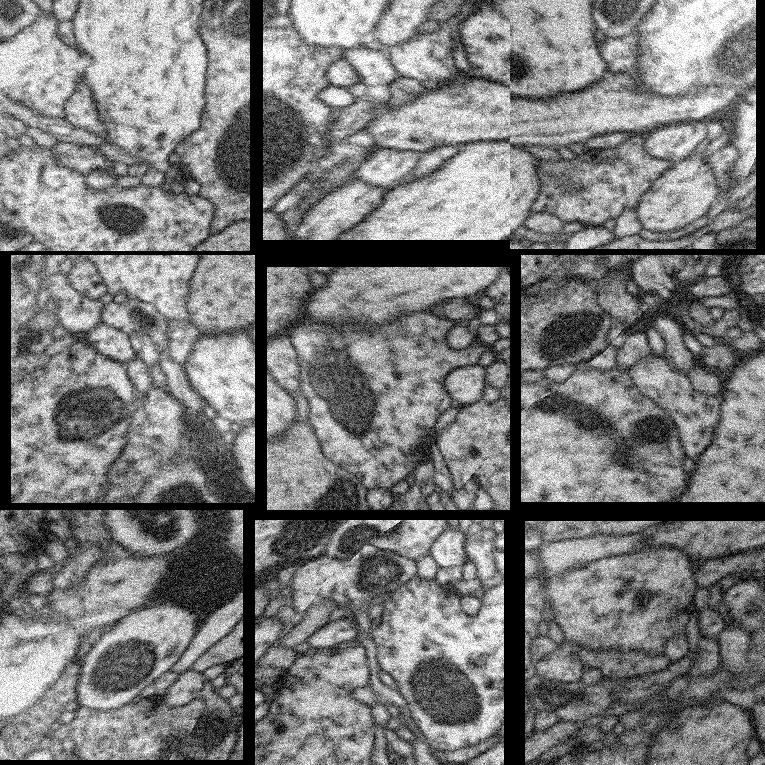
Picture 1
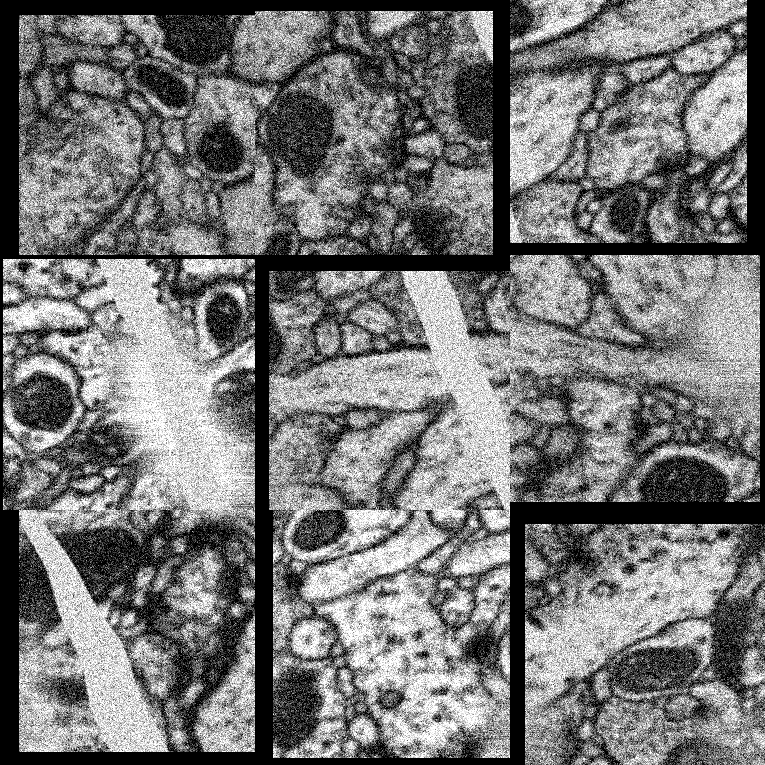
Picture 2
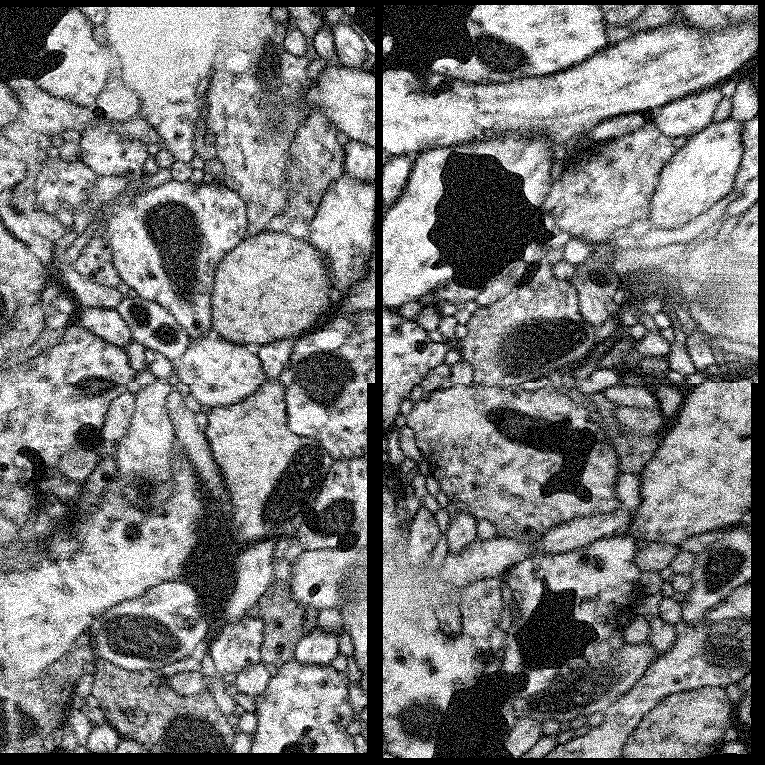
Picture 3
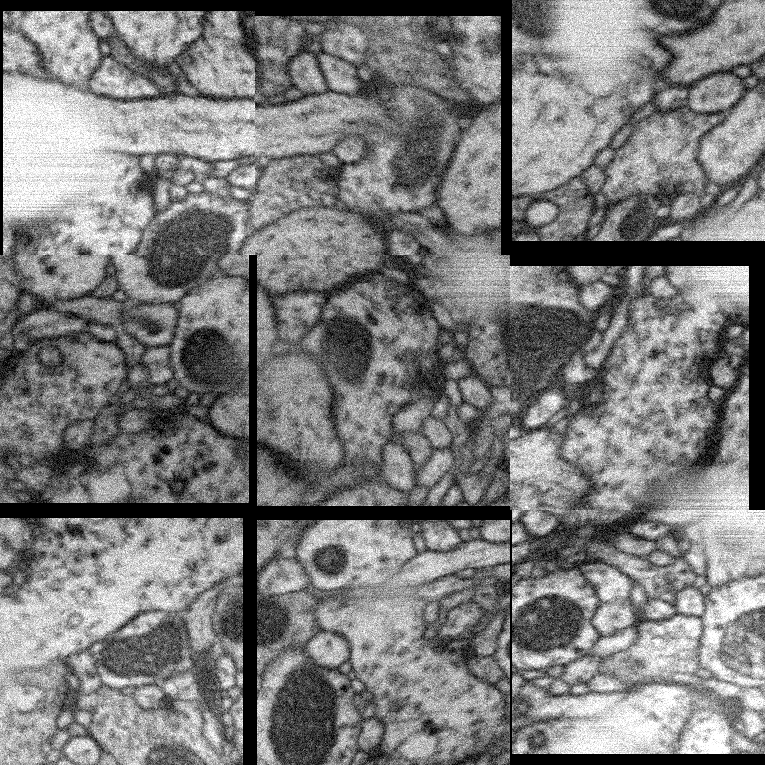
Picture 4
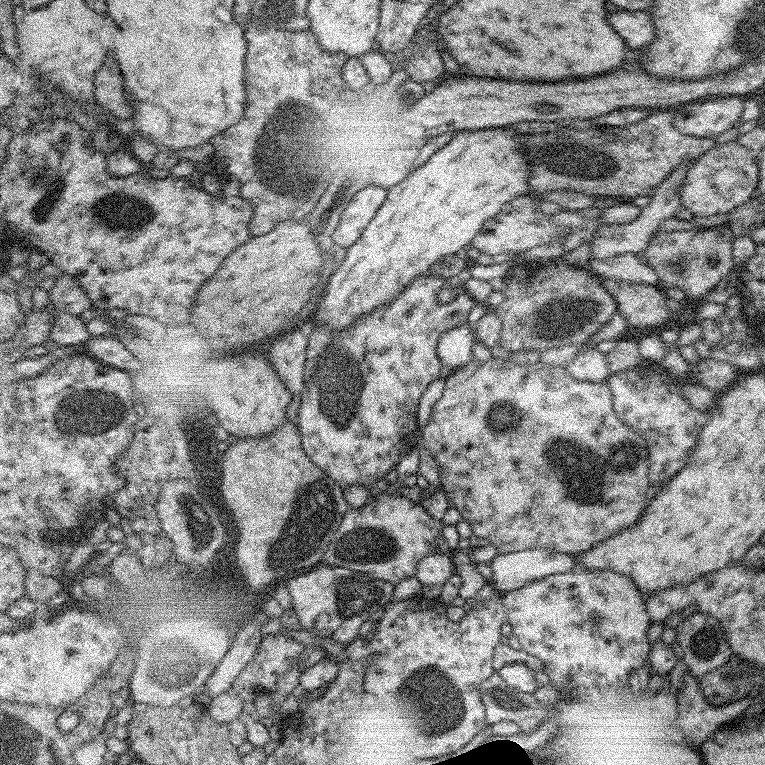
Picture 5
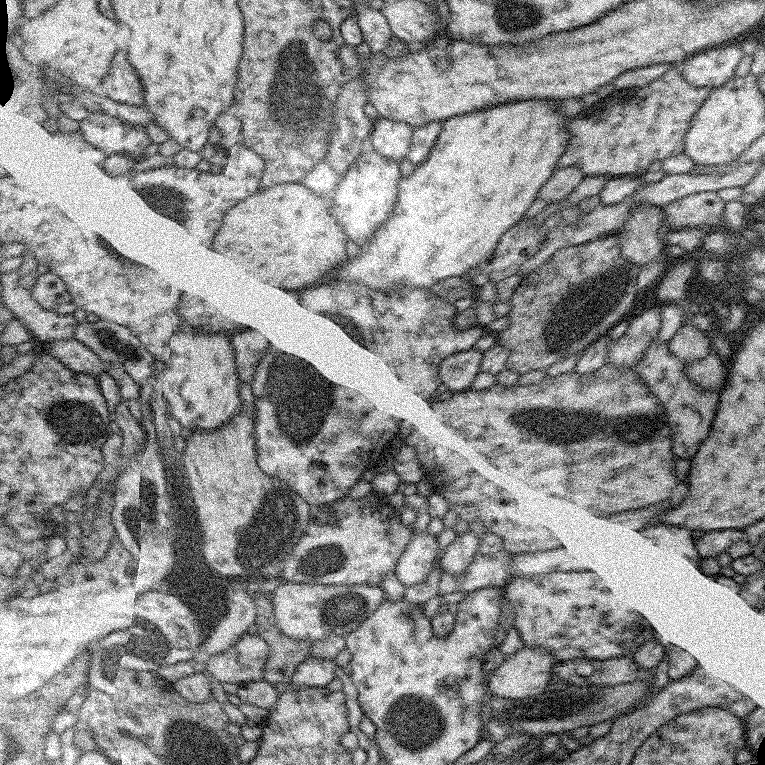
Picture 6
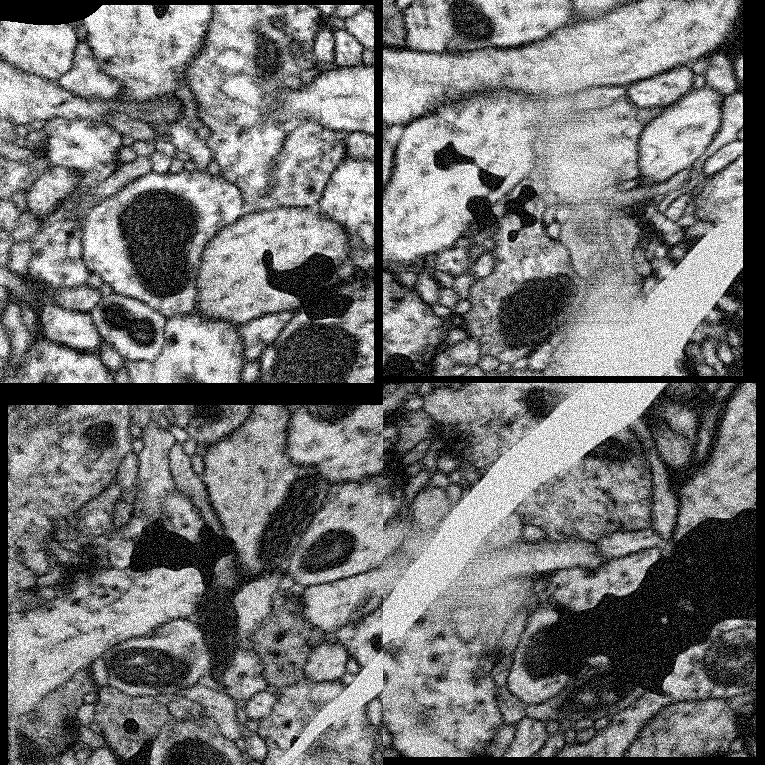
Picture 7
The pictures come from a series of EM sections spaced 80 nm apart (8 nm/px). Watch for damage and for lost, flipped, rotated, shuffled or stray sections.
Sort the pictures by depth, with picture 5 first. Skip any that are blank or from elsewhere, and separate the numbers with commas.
5, 1, 6, 3, 7, 2, 4

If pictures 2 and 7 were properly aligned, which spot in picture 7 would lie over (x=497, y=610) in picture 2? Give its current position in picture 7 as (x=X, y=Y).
(x=503, y=622)

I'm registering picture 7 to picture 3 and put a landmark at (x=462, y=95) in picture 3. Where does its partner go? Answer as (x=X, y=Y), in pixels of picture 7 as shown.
(x=437, y=68)

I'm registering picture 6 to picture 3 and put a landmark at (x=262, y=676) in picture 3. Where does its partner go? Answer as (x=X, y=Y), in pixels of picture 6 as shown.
(x=265, y=690)

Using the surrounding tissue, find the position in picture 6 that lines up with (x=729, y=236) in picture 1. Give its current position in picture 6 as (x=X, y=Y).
(x=764, y=187)

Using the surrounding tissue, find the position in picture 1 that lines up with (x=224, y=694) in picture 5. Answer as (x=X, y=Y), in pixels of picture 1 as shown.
(x=187, y=677)

